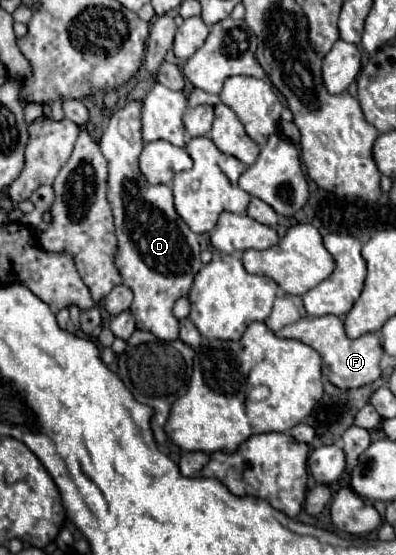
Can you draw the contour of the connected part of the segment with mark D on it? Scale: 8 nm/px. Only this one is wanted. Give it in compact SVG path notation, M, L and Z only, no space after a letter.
M129 100L125 106L117 108L111 114L111 120L101 134L99 146L101 146L103 156L109 162L109 192L107 192L107 198L109 198L111 208L113 208L117 240L119 240L115 264L121 272L123 284L127 288L131 288L133 296L135 296L135 300L131 304L131 314L137 320L137 328L155 334L159 340L171 342L171 340L179 338L179 320L173 314L173 304L175 304L177 298L189 294L189 290L193 286L193 278L201 268L199 240L197 240L199 236L195 232L191 232L189 226L175 212L171 188L165 186L165 184L153 186L139 172L137 158L139 158L141 148L143 148L143 140L141 140L141 102L139 100Z

